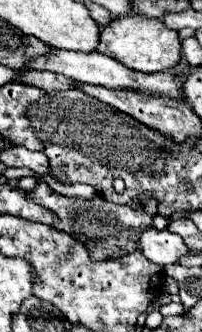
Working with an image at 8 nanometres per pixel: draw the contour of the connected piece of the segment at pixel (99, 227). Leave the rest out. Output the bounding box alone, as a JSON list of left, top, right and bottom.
[27,181,157,261]

